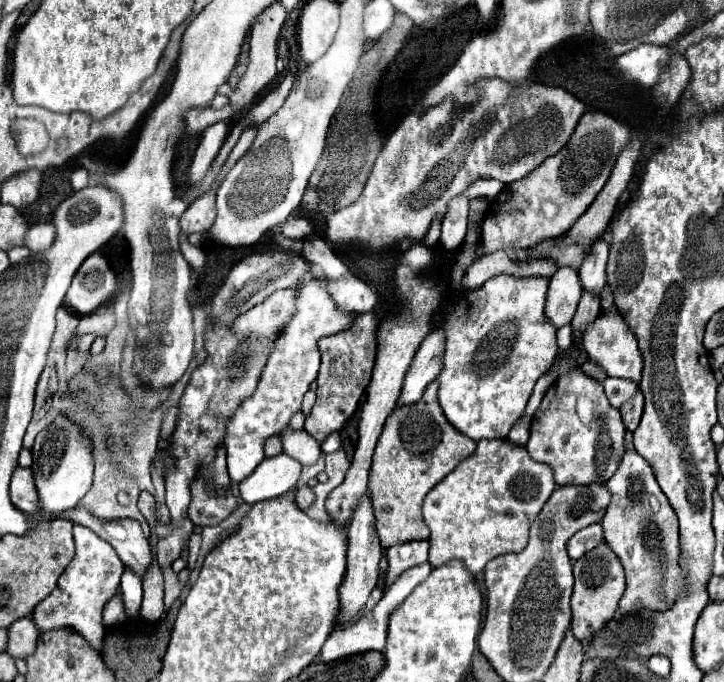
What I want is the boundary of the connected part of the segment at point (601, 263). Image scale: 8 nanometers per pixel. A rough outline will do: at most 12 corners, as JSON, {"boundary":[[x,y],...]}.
{"boundary":[[610,234],[580,266],[584,292],[598,296],[606,286]]}

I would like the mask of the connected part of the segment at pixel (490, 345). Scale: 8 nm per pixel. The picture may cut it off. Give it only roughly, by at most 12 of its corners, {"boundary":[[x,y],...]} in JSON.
{"boundary":[[494,276],[444,320],[438,402],[506,438],[558,352],[548,278]]}

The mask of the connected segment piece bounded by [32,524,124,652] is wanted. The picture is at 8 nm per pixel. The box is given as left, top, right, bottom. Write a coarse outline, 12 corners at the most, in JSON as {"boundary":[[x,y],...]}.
{"boundary":[[88,528],[74,560],[32,612],[40,634],[76,630],[104,646],[102,608],[124,564]]}

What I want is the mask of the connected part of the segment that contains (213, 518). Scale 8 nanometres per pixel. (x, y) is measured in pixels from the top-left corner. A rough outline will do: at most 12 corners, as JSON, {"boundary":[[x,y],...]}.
{"boundary":[[224,448],[190,490],[192,524],[216,526],[236,510]]}

